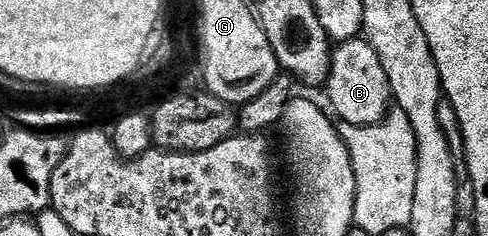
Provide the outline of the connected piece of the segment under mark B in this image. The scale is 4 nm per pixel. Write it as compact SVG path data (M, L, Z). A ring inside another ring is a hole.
M360 36L341 42L333 49L326 89L330 110L332 105L331 113L346 126L378 124L387 116L394 102L390 80L386 68L382 68L378 52L374 52L372 45Z

